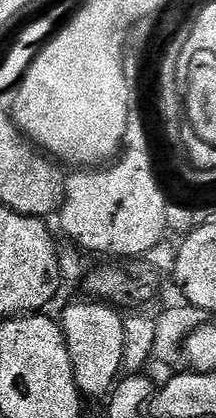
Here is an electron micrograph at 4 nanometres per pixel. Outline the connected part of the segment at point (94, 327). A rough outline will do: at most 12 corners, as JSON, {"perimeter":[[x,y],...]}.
{"perimeter":[[71,303],[59,325],[78,395],[105,400],[123,374],[125,318]]}

